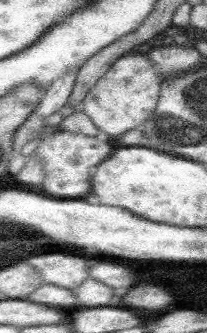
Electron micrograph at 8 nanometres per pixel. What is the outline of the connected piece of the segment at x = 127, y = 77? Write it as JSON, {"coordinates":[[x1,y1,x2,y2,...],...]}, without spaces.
{"coordinates":[[135,50,114,60,109,69,95,81,78,109,88,116,99,132,107,136,122,136,123,132,143,124,153,113,160,94,161,75,147,55]]}

